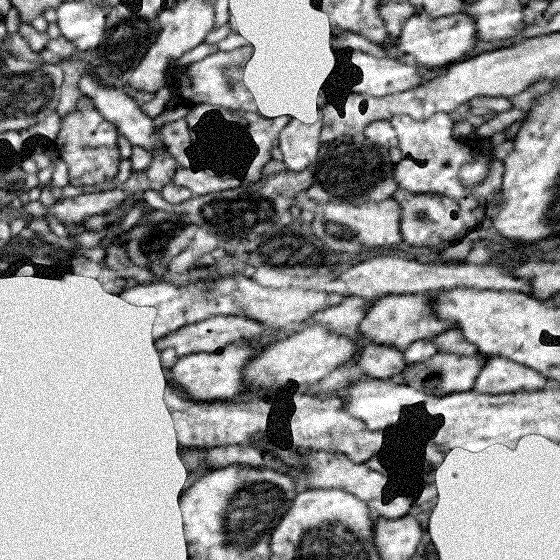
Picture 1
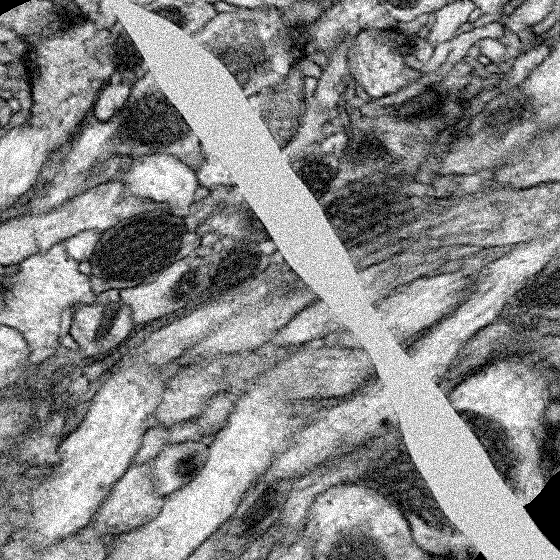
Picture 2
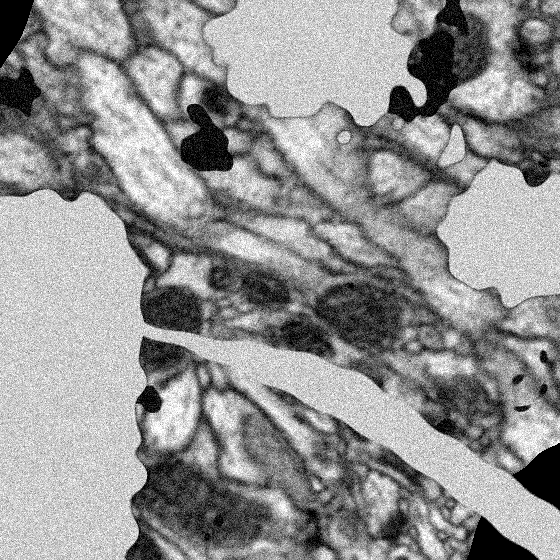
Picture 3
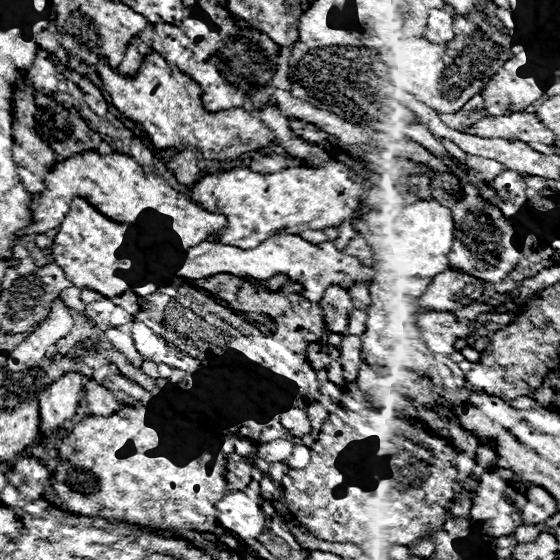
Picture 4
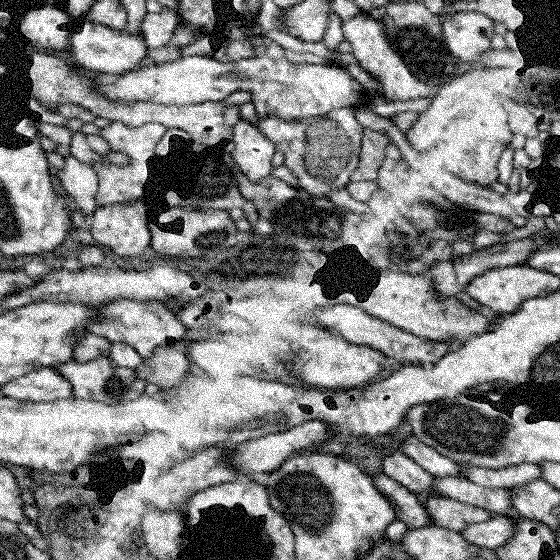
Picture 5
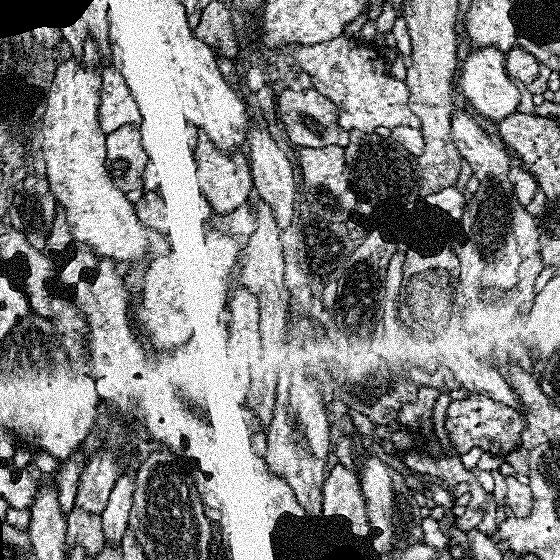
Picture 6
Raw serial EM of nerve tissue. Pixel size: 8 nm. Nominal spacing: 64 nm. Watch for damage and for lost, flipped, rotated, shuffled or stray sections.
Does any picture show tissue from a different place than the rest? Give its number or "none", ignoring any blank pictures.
4

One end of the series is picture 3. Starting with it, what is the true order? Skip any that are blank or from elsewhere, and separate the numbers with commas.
3, 2, 6, 1, 5

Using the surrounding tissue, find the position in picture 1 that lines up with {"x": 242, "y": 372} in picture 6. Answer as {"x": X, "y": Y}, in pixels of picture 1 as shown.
{"x": 185, "y": 362}

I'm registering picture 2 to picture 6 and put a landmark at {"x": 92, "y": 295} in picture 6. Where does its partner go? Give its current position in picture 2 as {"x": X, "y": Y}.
{"x": 317, "y": 434}

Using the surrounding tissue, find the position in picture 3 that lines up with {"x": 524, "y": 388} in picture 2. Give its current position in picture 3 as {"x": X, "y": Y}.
{"x": 508, "y": 96}

